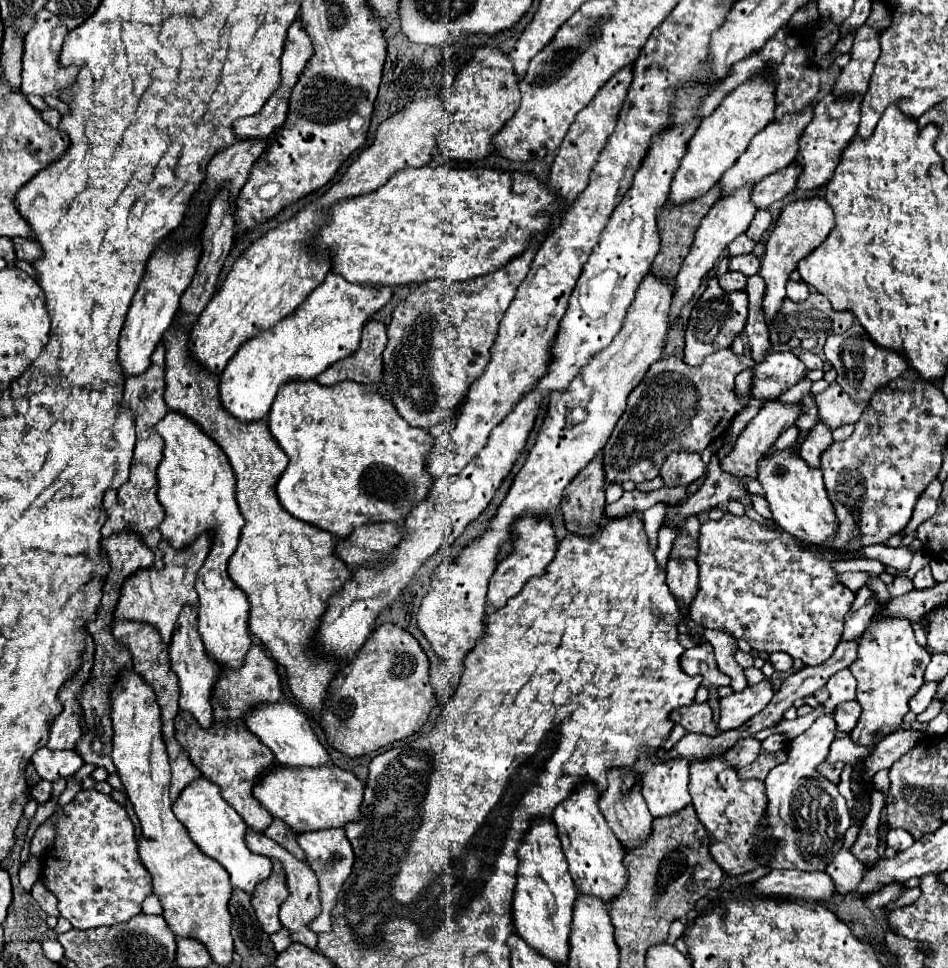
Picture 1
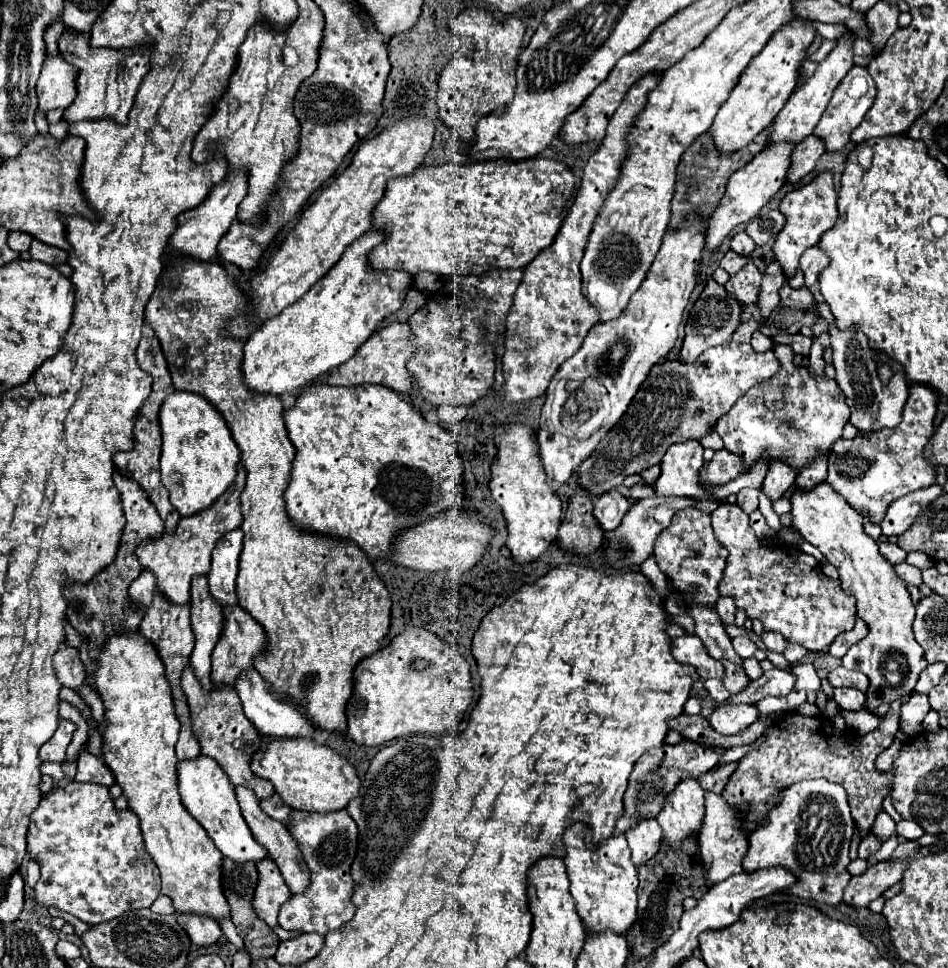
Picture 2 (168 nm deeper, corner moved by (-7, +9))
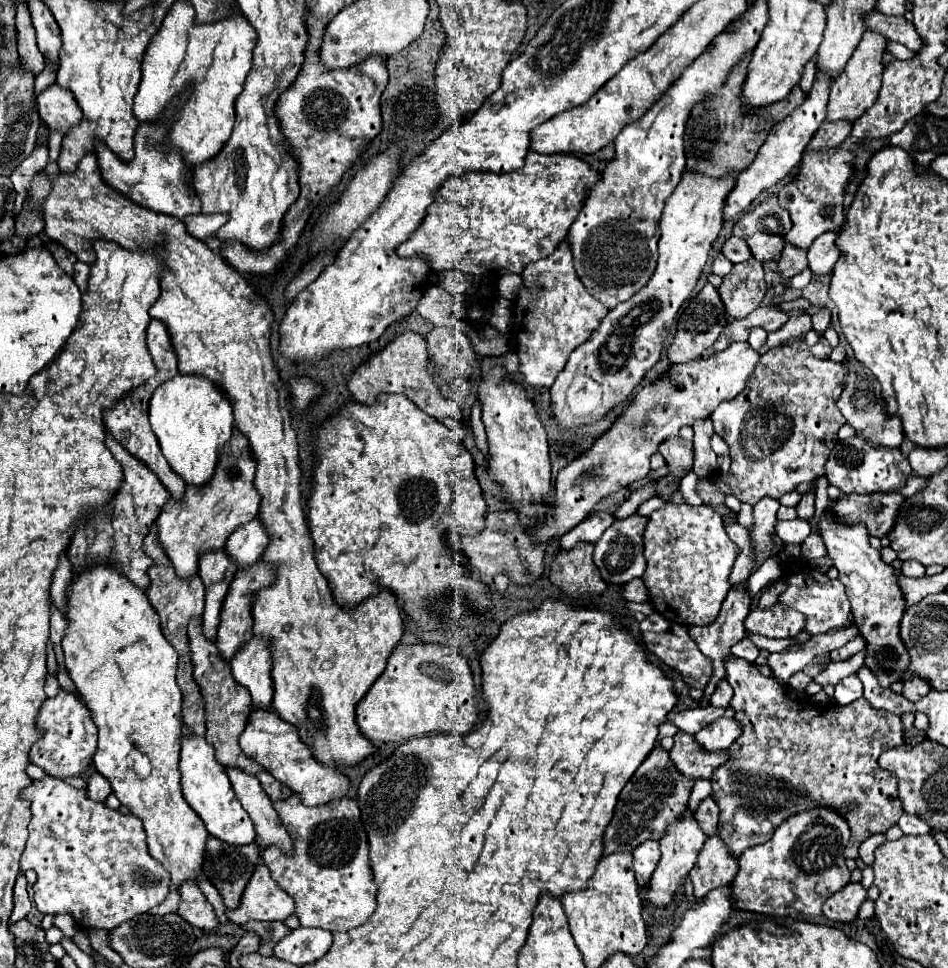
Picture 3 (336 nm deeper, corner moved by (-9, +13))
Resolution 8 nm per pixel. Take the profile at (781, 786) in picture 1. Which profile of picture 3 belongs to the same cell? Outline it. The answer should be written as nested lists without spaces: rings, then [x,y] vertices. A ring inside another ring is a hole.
[[[815,806],[811,810],[801,810],[789,816],[773,832],[771,840],[767,840],[765,844],[751,846],[739,856],[739,872],[733,880],[735,890],[739,890],[739,908],[771,914],[771,916],[791,916],[791,918],[821,914],[825,900],[837,890],[841,890],[845,884],[849,884],[851,880],[851,872],[843,856],[849,836],[851,836],[851,830],[847,820],[841,814],[837,814],[833,808]]]

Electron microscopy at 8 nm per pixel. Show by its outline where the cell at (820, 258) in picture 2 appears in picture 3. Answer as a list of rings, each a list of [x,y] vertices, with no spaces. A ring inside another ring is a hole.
[[[835,232],[821,234],[807,250],[807,256],[809,256],[809,270],[813,278],[829,274],[835,262],[839,260],[839,250],[835,246]]]

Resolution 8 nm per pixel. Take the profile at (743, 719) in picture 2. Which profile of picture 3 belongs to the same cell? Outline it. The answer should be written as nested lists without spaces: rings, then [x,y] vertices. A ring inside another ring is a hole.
[[[725,716],[717,718],[715,722],[707,724],[701,732],[695,734],[697,742],[709,752],[729,748],[739,736],[741,736],[741,724],[735,718],[725,718]]]

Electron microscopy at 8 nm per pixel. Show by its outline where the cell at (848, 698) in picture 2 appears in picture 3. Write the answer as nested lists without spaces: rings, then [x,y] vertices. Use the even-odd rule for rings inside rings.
[[[855,674],[843,678],[835,686],[835,702],[841,704],[841,706],[847,706],[847,704],[859,700],[861,696],[863,696],[863,686],[861,686],[861,682],[859,682],[859,678]]]

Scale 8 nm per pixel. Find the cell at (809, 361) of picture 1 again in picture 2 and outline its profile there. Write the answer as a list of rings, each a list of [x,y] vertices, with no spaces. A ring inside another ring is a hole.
[[[795,334],[795,336],[791,336],[789,344],[791,344],[791,348],[793,348],[793,352],[795,352],[795,354],[801,354],[801,356],[809,356],[811,338],[807,338],[807,336],[803,336],[803,334]]]

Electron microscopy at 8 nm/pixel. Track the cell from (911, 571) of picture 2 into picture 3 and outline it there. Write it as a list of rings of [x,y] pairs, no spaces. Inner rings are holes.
[[[907,560],[907,562],[903,562],[903,566],[901,566],[901,572],[903,572],[903,576],[919,578],[919,576],[925,576],[925,566],[923,566],[921,562]]]

